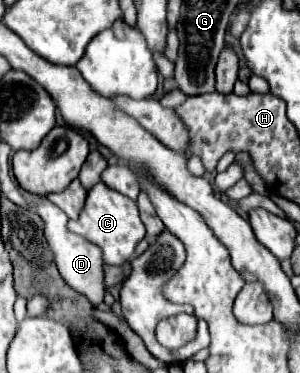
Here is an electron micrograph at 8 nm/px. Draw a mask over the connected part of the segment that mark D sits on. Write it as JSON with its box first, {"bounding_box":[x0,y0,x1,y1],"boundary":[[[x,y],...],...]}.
{"bounding_box":[36,199,106,305],"boundary":[[[48,199],[42,201],[38,207],[36,207],[36,213],[44,219],[46,223],[46,239],[54,251],[54,259],[56,259],[56,265],[58,265],[58,271],[60,275],[64,277],[64,281],[76,289],[78,293],[86,295],[90,299],[92,305],[98,305],[102,303],[106,292],[106,285],[104,285],[104,261],[102,261],[102,249],[86,239],[82,239],[80,235],[68,231],[66,223],[68,223],[68,217],[64,215],[62,209],[54,207],[54,203],[50,203]]]}

